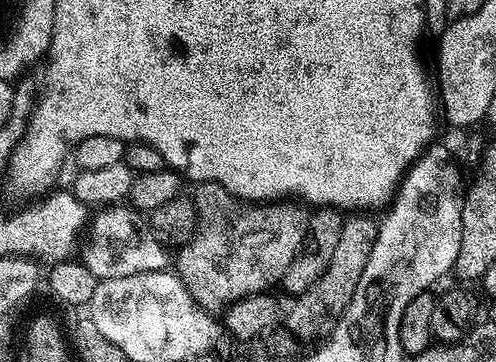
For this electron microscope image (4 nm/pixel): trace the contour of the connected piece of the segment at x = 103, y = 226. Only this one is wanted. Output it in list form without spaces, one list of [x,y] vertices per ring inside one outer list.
[[[115,206],[104,212],[97,222],[95,220],[92,223],[93,234],[83,255],[83,263],[87,270],[91,270],[91,274],[95,274],[97,281],[127,278],[131,274],[163,272],[170,267],[170,249],[153,233],[148,219],[142,213],[129,206]]]

